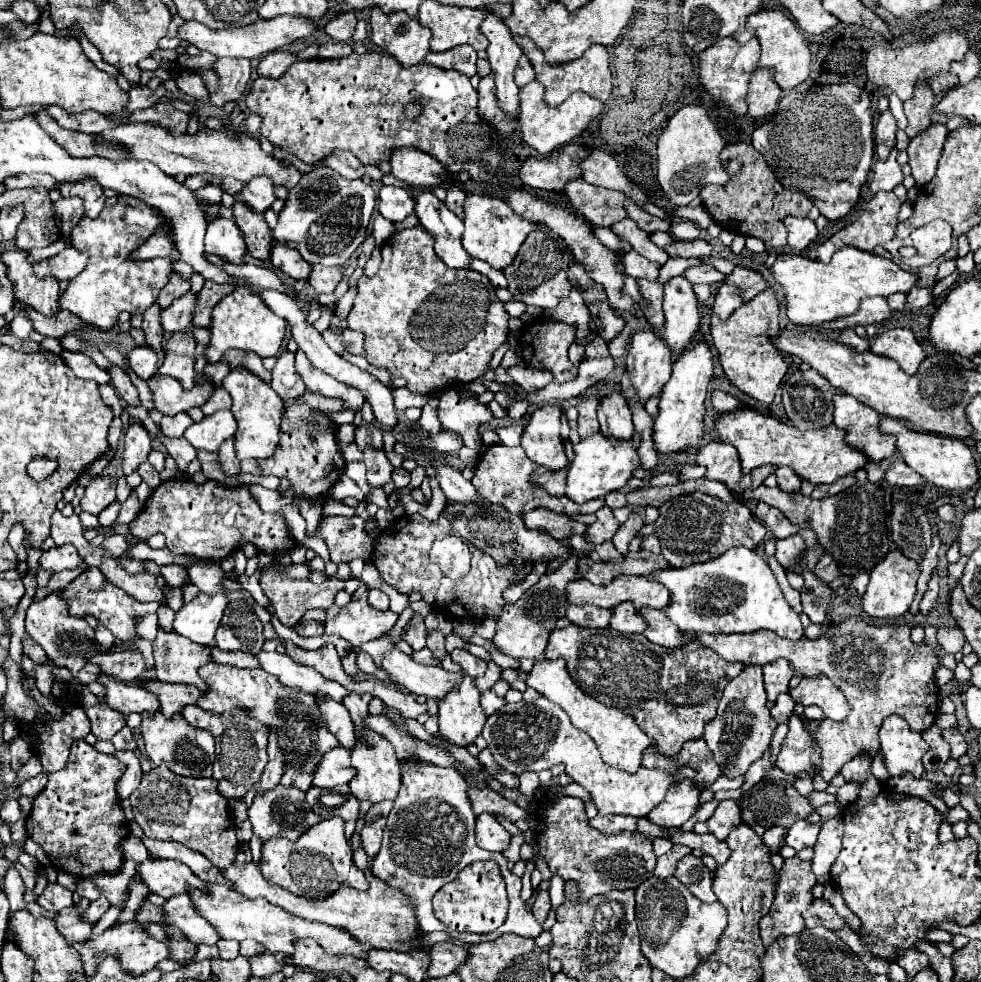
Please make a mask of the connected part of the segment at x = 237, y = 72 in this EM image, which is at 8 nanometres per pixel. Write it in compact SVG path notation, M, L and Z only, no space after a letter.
M218 59L212 69L220 77L220 85L216 93L210 93L210 103L216 107L222 107L222 103L238 101L250 81L250 69L252 69L250 61Z

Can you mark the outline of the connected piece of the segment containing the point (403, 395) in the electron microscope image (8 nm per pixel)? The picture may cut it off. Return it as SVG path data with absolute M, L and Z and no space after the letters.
M406 387L394 389L392 394L394 407L400 409L400 411L404 411L404 409L408 409L408 407L424 407L426 401L428 401L428 395L414 395L414 393L410 393Z

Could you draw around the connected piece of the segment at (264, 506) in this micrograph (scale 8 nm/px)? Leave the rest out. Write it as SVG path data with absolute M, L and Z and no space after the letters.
M245 484L258 502L262 511L274 513L279 511L280 507L287 504L296 503L294 497L280 497L278 492L266 489L260 485Z

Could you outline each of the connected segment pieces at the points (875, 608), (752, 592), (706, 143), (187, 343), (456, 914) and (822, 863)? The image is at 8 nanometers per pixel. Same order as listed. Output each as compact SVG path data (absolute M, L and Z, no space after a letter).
M890 551L884 557L884 561L880 561L870 573L870 583L868 583L866 595L862 597L862 609L870 617L900 617L900 615L904 615L912 605L918 577L920 577L920 569L918 569L916 561L906 559L900 551Z
M732 547L714 561L688 565L682 569L668 567L668 569L656 571L650 577L656 579L658 583L662 583L670 591L672 601L664 611L666 611L668 619L672 619L682 631L688 631L688 633L754 633L760 629L768 629L784 639L792 639L792 641L802 639L802 623L800 623L798 613L794 613L788 607L766 559L752 549Z
M686 105L674 113L674 117L664 127L658 137L656 149L656 179L664 191L664 195L674 205L688 205L698 197L704 185L716 183L724 185L728 181L728 173L720 165L720 151L726 147L724 137L718 127L710 121L708 113L700 105Z
M190 331L174 333L164 345L164 363L160 367L162 375L170 375L182 383L184 389L194 387L194 349L196 341Z
M476 861L444 885L434 897L434 913L450 931L468 931L468 933L490 933L504 923L508 915L506 885L500 875L500 869L494 861Z
M834 817L828 821L822 821L820 835L814 847L814 859L812 859L812 871L818 879L818 883L828 883L830 881L830 867L836 861L840 849L842 849L842 819Z

